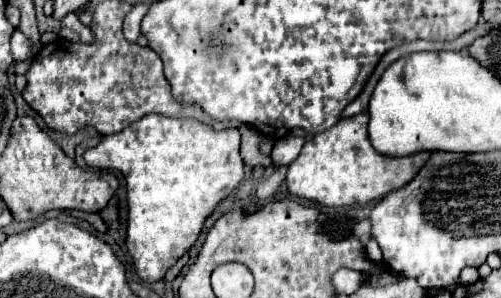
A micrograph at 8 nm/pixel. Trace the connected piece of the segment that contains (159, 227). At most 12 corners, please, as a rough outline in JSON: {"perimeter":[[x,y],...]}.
{"perimeter":[[147,114],[83,154],[127,180],[163,280],[245,178],[237,128]]}

